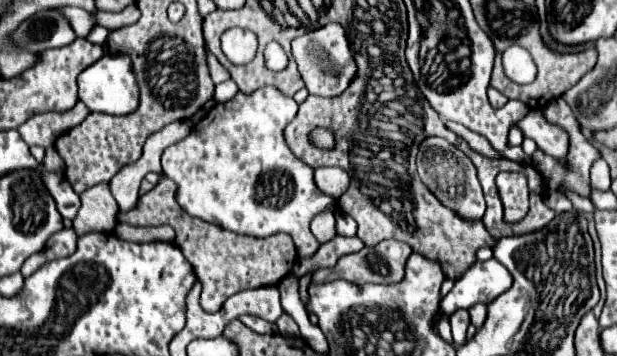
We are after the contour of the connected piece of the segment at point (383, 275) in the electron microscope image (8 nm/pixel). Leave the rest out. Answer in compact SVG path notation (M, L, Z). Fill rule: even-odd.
M386 240L386 242L380 242L378 246L374 248L362 248L358 254L348 254L348 256L342 256L336 266L332 268L324 268L324 270L318 270L314 274L314 282L330 282L330 280L336 280L336 278L342 278L342 280L348 280L348 282L354 282L354 284L392 284L392 282L400 282L404 278L404 266L406 266L406 260L410 256L410 248L402 242L396 242L396 240Z

